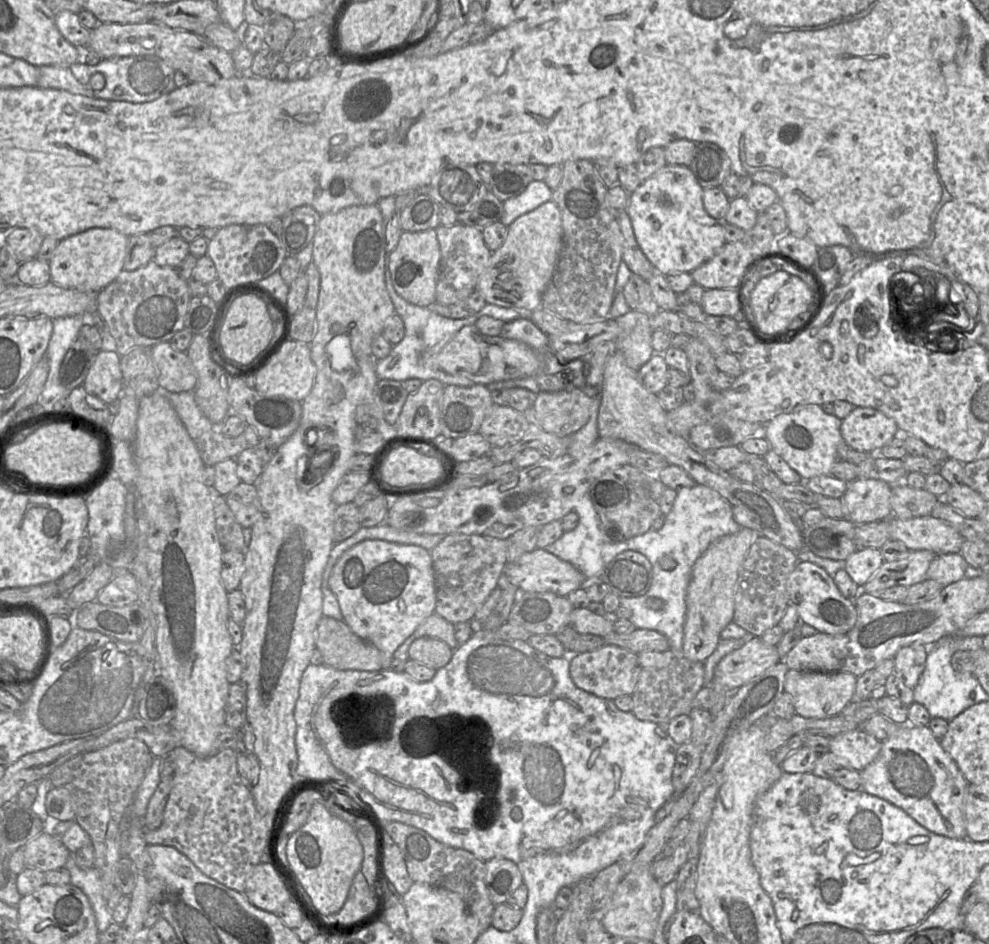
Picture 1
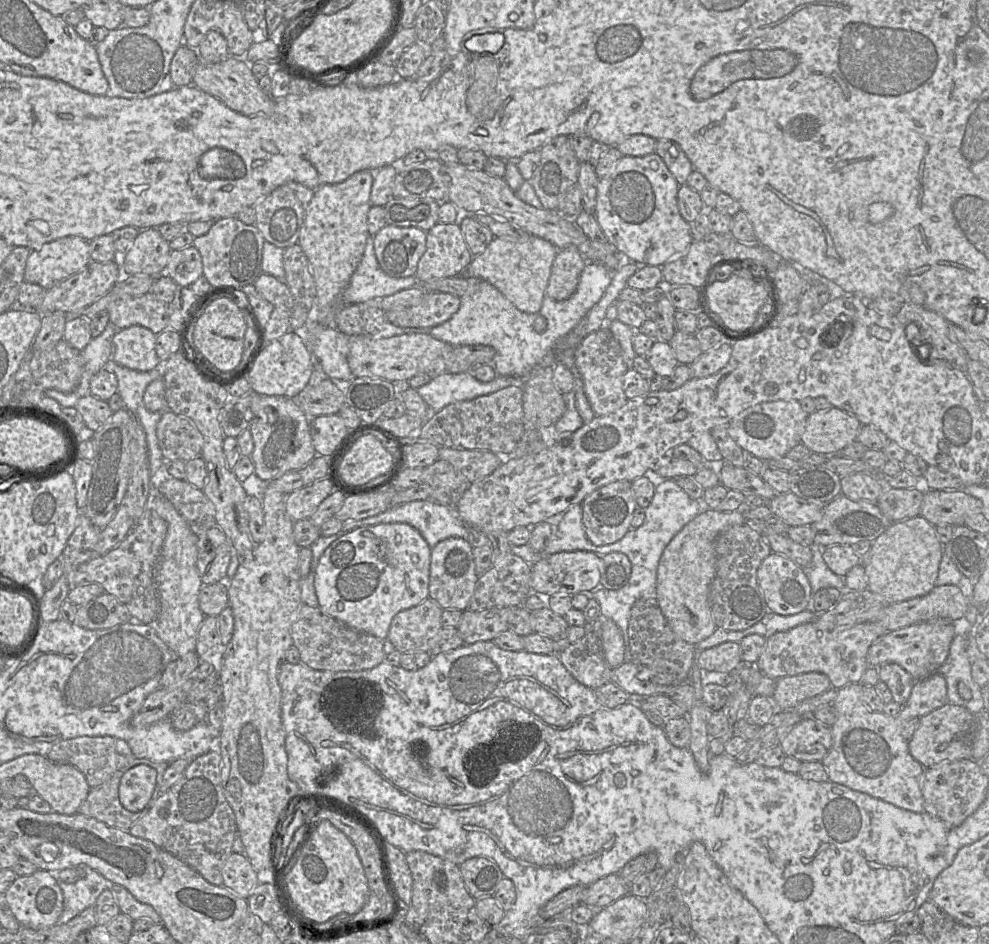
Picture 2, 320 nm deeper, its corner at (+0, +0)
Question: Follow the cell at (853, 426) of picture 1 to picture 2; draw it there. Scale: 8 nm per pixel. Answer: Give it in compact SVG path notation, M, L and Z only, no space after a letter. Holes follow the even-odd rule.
M831 407L808 415L801 443L813 453L835 455L854 442L862 424L851 414Z

